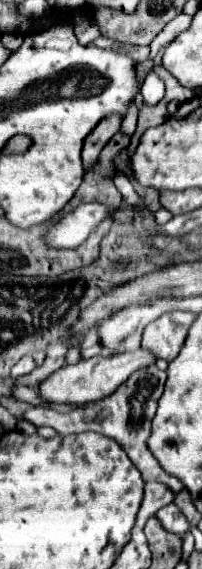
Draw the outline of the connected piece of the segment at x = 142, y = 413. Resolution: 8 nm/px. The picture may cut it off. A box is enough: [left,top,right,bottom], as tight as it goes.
[22,364,184,492]

